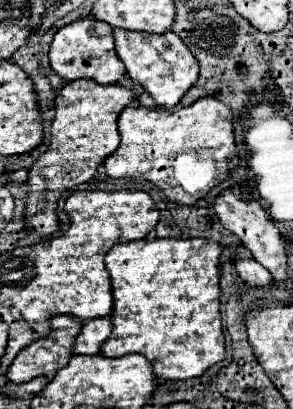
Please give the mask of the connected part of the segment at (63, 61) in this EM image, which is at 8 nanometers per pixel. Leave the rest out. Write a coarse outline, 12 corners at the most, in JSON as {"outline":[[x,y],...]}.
{"outline":[[93,17],[59,29],[49,59],[59,77],[117,83],[113,29]]}

